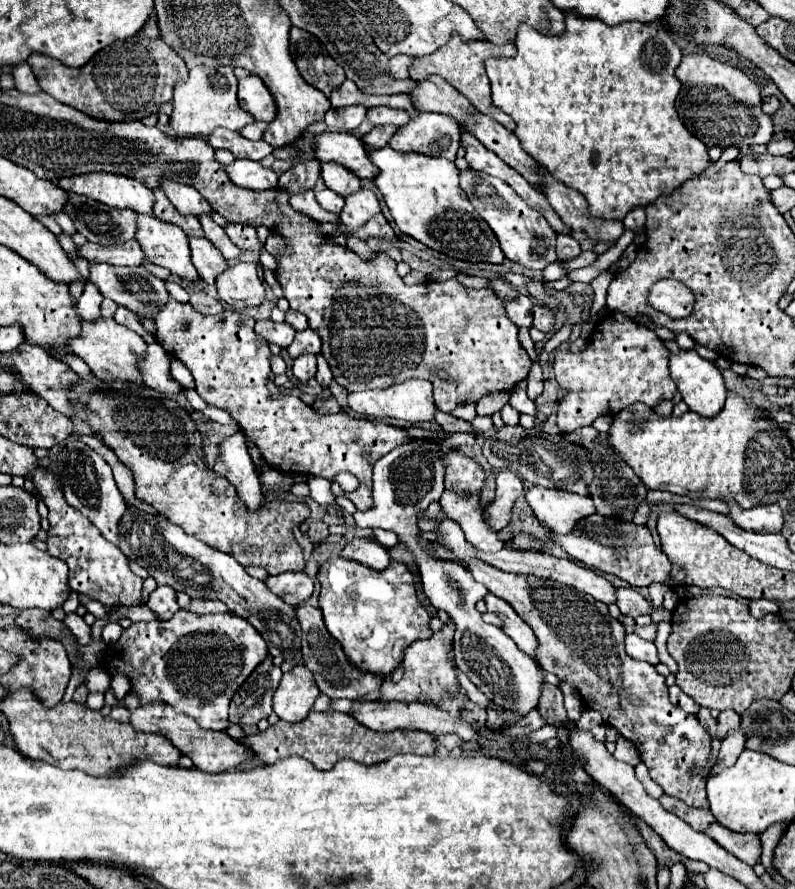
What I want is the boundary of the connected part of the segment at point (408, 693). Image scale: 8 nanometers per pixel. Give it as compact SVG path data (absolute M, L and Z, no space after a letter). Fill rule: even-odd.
M450 619L448 623L444 623L444 627L434 633L430 639L422 639L422 641L414 641L406 653L404 653L404 661L402 661L402 667L404 667L404 677L400 683L392 683L392 681L384 681L380 691L382 691L382 697L380 701L416 701L422 693L438 703L446 693L452 695L452 687L456 685L456 671L454 671L454 665L450 661L450 647L452 647L452 637L454 637L454 631L456 631L456 625L454 621Z

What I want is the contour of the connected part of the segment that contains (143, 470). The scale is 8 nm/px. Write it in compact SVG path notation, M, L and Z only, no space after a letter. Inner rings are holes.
M90 393L86 407L92 411L88 415L88 425L94 433L116 453L120 463L124 463L136 481L136 497L144 503L156 507L166 519L174 525L182 527L188 535L198 537L206 545L232 555L240 565L264 567L268 575L280 575L284 571L304 571L302 549L296 543L292 529L300 525L310 509L302 501L284 501L280 495L266 495L260 511L248 511L244 503L240 503L236 489L220 475L206 471L204 453L202 453L202 437L190 419L190 415L176 403L168 399L140 399L126 395L108 395L108 393Z

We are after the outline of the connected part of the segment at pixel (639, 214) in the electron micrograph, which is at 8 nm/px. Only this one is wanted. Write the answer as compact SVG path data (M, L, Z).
M636 207L634 211L630 211L630 213L626 215L626 219L624 219L622 223L624 223L626 229L630 229L630 231L634 231L634 233L640 233L640 231L644 229L644 221L646 221L644 217L646 217L644 209L642 209L642 207Z

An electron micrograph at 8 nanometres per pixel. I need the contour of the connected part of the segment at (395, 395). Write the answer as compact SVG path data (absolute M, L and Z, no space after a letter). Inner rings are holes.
M408 379L400 385L392 385L388 389L368 389L368 391L360 391L360 393L350 393L348 395L348 405L366 417L392 417L392 419L400 419L400 421L408 421L408 423L428 423L434 421L434 399L432 399L432 383L428 381L416 381L416 379Z

